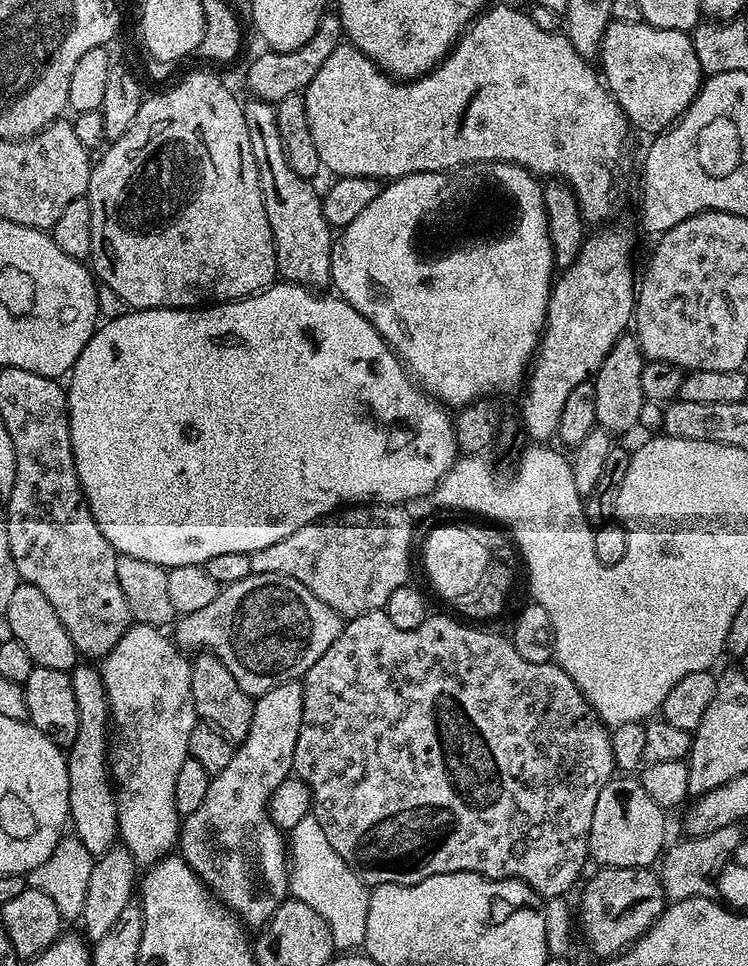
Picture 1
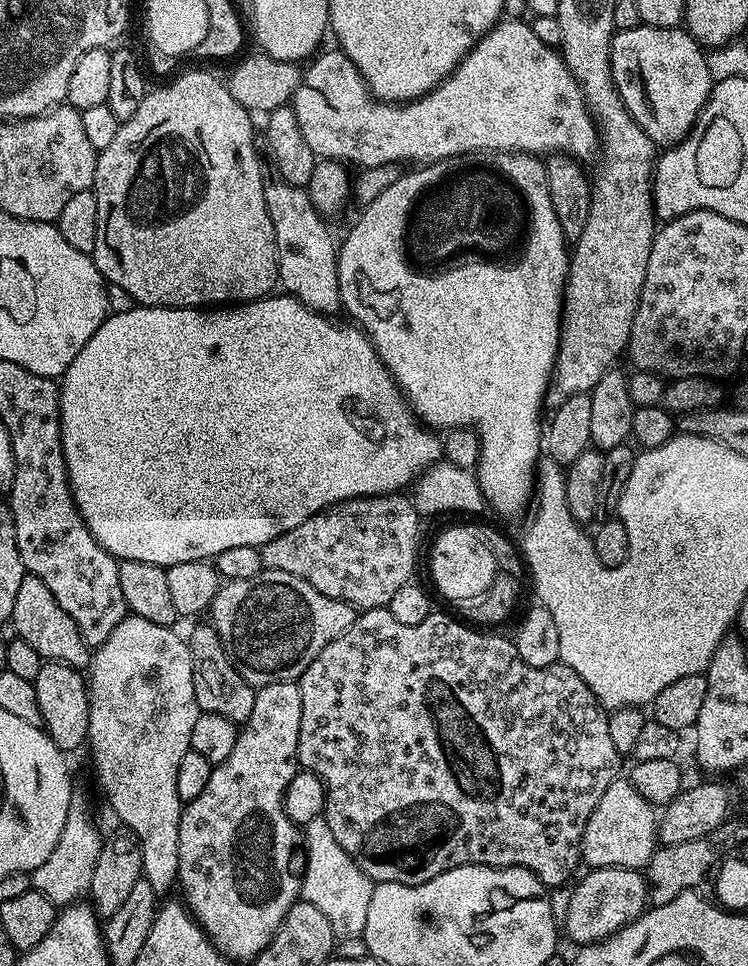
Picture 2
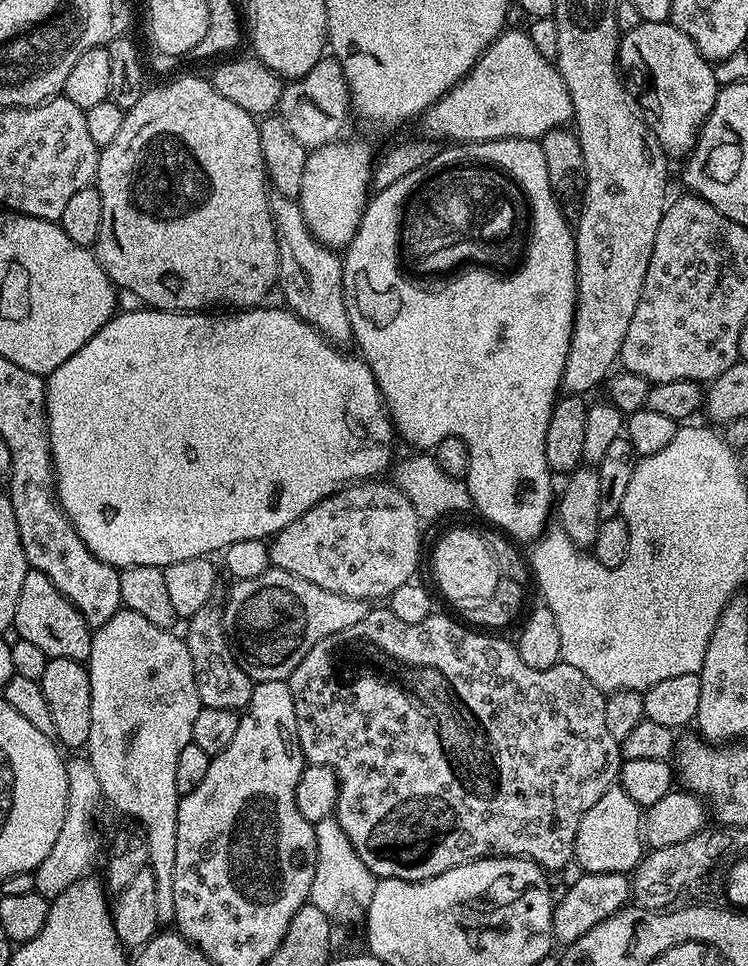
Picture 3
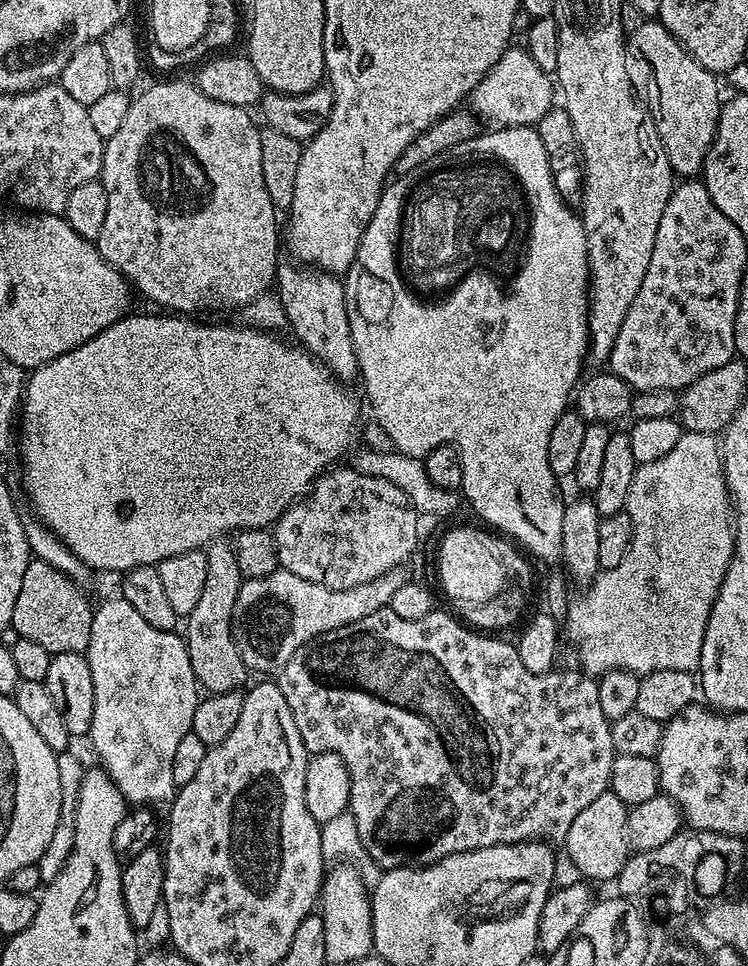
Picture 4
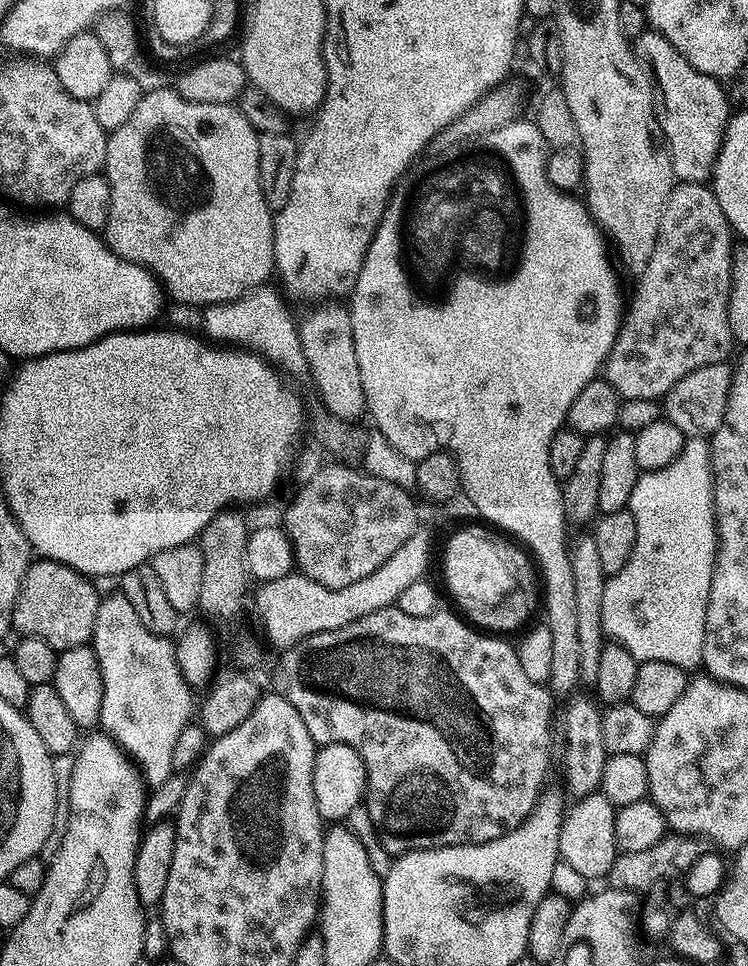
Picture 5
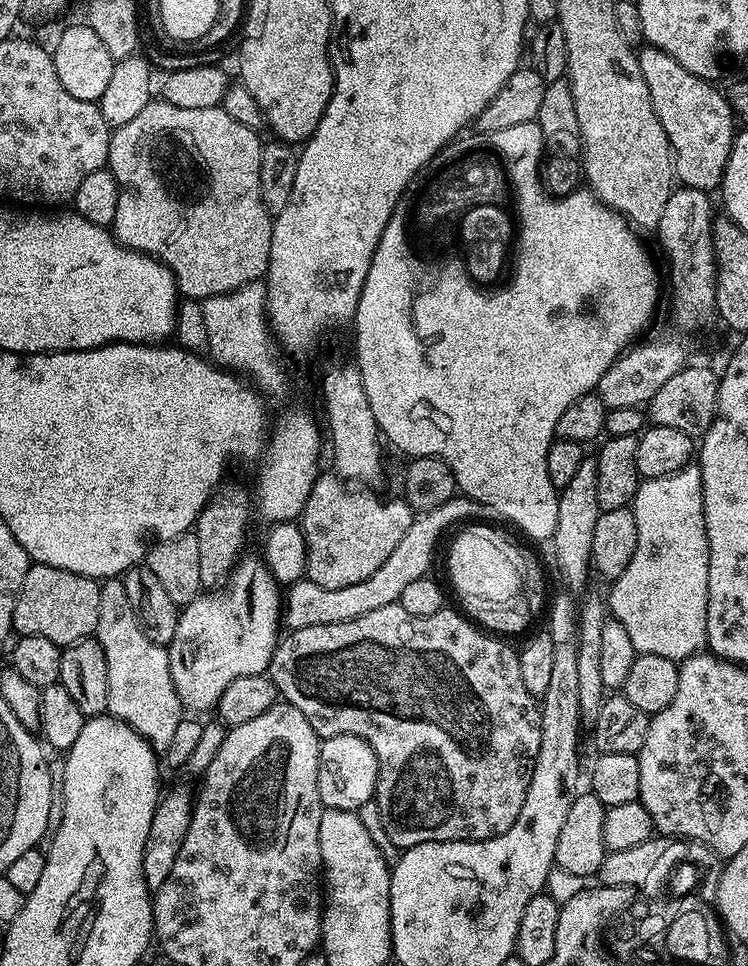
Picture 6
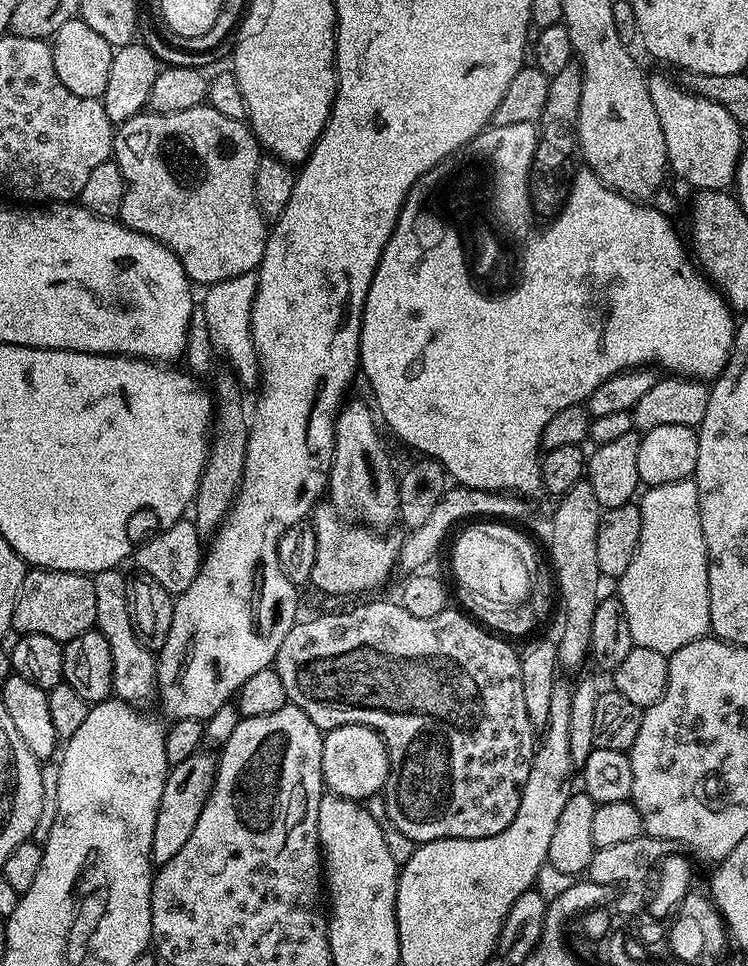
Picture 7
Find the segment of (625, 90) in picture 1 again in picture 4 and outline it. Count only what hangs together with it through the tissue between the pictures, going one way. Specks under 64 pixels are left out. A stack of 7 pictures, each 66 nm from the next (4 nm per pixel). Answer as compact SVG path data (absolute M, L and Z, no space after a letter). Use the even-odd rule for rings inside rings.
M656 18L645 19L638 30L627 33L626 51L635 63L637 60L642 67L648 68L643 95L658 130L658 138L662 138L666 158L670 158L673 173L680 178L699 177L704 171L706 154L716 137L722 107L717 77L707 72Z

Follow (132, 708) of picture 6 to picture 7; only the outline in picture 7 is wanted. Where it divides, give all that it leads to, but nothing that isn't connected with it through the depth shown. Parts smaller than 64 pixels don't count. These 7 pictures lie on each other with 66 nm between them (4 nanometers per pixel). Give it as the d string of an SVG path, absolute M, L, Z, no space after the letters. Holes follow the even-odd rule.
M107 568L92 576L94 582L94 610L96 611L95 631L101 632L110 645L114 657L114 678L112 691L121 700L133 706L144 706L148 699L157 695L157 657L146 646L138 642L134 626L130 626L130 606L126 602L128 576L120 568Z

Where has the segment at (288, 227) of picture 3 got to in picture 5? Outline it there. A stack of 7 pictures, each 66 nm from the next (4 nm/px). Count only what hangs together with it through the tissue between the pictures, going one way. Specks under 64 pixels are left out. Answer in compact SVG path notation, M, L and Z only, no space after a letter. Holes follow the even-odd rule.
M316 302L304 317L299 317L298 327L302 351L309 366L311 383L316 383L315 395L326 410L342 420L358 421L366 412L362 390L362 370L358 370L358 354L354 354L352 319L340 302Z

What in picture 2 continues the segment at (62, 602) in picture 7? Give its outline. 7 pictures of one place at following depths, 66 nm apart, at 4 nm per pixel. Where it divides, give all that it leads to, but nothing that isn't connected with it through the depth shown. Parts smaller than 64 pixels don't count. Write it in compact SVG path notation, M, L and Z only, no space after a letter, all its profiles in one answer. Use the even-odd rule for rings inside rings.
M24 575L22 586L18 586L18 598L14 598L14 610L10 623L14 626L19 639L30 642L34 650L45 661L54 664L69 664L77 670L87 669L90 663L90 649L82 634L74 626L74 620L58 602L54 602L54 594L46 590L45 584L38 578Z

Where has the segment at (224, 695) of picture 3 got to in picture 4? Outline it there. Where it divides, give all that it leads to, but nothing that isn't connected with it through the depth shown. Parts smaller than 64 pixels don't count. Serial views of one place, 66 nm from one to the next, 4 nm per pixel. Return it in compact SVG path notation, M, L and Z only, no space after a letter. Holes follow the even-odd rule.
M224 542L207 545L206 587L198 597L198 606L194 606L194 610L190 610L186 617L186 643L190 654L190 666L196 675L197 685L208 694L243 689L244 679L249 679L250 676L232 637L234 602L238 602L238 590L244 585L246 578L238 570L235 547L231 543L220 543Z

